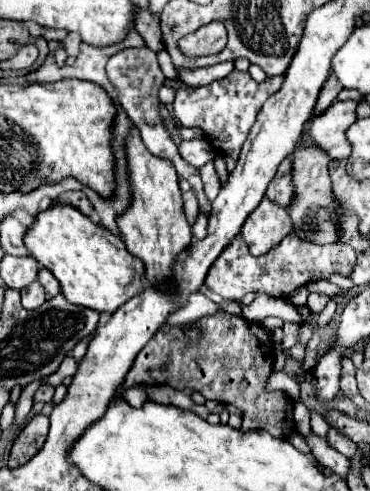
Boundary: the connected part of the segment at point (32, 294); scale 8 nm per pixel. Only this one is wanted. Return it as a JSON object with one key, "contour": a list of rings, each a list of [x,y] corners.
{"contour":[[[39,281],[31,283],[27,289],[21,289],[21,305],[25,309],[37,309],[45,303],[45,291]]]}

